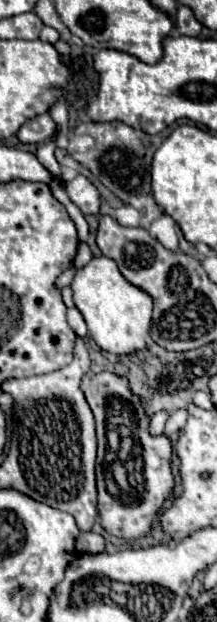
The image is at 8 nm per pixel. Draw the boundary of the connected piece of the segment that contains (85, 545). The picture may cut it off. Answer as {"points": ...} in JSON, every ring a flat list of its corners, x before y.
{"points":[[81,533,77,537,77,543,75,543,77,551,79,553,103,553,105,551,105,539,97,533]]}

